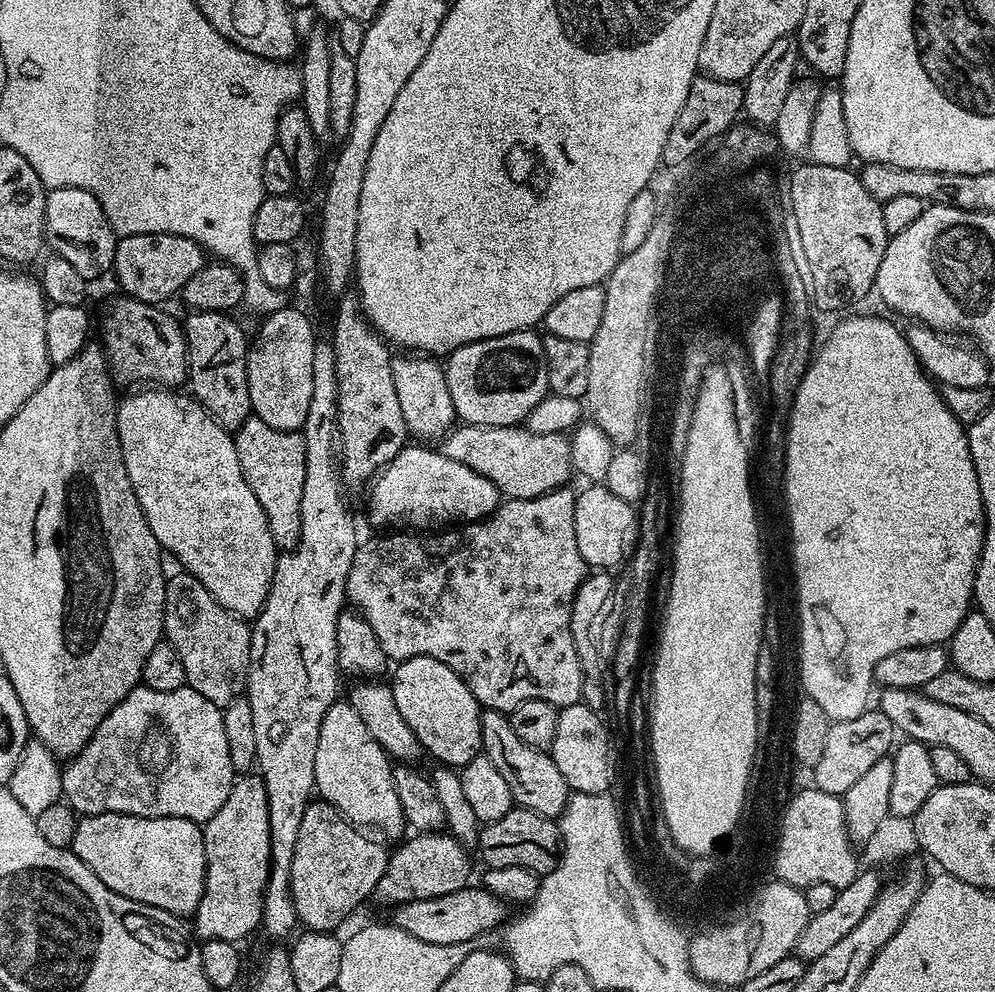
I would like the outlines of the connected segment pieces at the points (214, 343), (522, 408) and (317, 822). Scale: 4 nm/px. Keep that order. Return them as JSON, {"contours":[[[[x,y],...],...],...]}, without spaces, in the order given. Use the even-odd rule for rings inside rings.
{"contours":[[[[193,311],[190,316],[182,324],[188,351],[187,387],[192,387],[191,395],[207,410],[210,418],[218,422],[218,426],[235,434],[253,415],[247,386],[249,337],[244,337],[239,322],[231,320],[227,311]]],[[[536,330],[475,340],[454,349],[446,357],[444,377],[450,386],[456,415],[466,424],[491,428],[523,425],[530,410],[549,395],[544,341]]],[[[323,802],[309,803],[302,814],[302,826],[298,830],[298,842],[294,846],[290,885],[292,901],[296,907],[296,918],[305,929],[313,932],[337,931],[336,927],[376,891],[382,874],[386,874],[389,849],[384,849],[376,840],[371,840],[357,825],[352,824],[332,804]]]]}

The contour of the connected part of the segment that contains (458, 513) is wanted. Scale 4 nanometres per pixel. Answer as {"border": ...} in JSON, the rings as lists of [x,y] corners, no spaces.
{"border":[[[405,446],[371,481],[368,516],[376,524],[396,524],[400,530],[436,530],[441,526],[460,526],[492,515],[502,503],[502,494],[470,466],[446,458],[432,446]]]}

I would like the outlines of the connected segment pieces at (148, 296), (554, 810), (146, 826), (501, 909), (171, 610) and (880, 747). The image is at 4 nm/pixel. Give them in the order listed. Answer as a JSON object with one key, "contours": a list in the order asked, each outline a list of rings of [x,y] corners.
{"contours":[[[[155,232],[119,237],[111,271],[116,272],[116,280],[125,297],[160,306],[165,303],[163,300],[180,294],[187,280],[205,265],[204,249],[190,238]]],[[[485,711],[481,720],[484,738],[483,755],[488,756],[490,762],[498,766],[498,774],[506,778],[512,791],[513,801],[519,807],[528,808],[531,812],[560,818],[568,804],[570,789],[552,755],[543,748],[526,746],[526,742],[522,742],[522,738],[514,734],[512,721],[503,712]]],[[[103,812],[97,816],[83,817],[77,823],[70,850],[110,890],[142,902],[148,908],[166,910],[173,918],[191,917],[198,910],[204,893],[206,878],[206,846],[201,825],[186,818],[154,818],[153,816],[127,816],[117,812]]],[[[469,886],[454,894],[442,894],[442,898],[426,898],[418,902],[399,905],[395,909],[395,927],[406,930],[406,934],[414,934],[414,938],[422,938],[422,942],[430,942],[438,946],[447,944],[466,944],[475,941],[475,936],[491,933],[501,927],[509,919],[509,905],[493,892],[483,886]]],[[[190,575],[182,576],[182,584],[172,593],[164,595],[164,636],[167,643],[178,650],[178,658],[182,658],[182,666],[186,670],[187,687],[193,688],[204,698],[224,710],[248,687],[248,671],[250,670],[250,646],[252,645],[252,630],[247,619],[233,616],[218,601]]],[[[870,708],[858,718],[835,721],[828,732],[826,748],[822,758],[814,769],[815,787],[822,789],[826,794],[843,797],[844,793],[874,766],[874,762],[885,759],[896,740],[896,731],[890,718],[882,714],[879,709]]]]}

